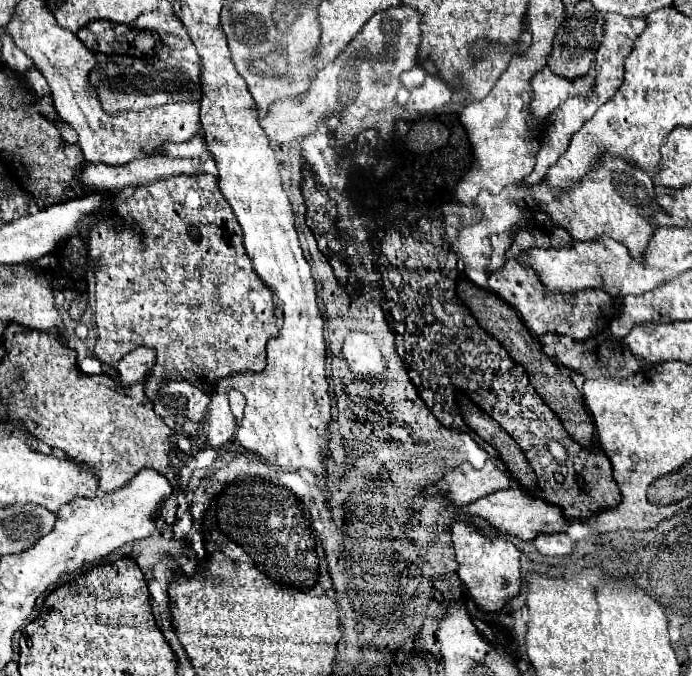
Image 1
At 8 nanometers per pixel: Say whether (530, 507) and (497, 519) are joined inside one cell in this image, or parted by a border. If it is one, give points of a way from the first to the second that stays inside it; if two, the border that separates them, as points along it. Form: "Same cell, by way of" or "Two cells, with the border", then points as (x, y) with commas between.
Same cell, by way of (511, 512)

